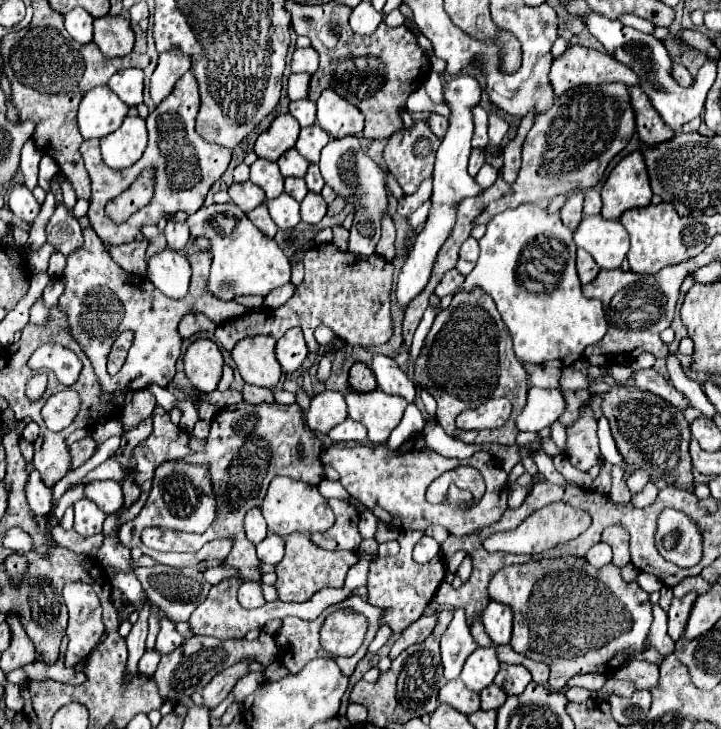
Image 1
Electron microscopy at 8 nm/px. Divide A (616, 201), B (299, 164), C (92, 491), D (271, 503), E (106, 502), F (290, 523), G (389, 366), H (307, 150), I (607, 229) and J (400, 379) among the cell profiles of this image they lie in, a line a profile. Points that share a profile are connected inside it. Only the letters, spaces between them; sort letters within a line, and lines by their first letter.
A
B
C E
D F
G J
H
I

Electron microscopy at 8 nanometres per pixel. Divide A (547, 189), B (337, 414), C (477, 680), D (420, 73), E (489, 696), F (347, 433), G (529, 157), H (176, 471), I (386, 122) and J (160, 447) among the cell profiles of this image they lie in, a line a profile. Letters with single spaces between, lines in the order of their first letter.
A G
B
C
D I
E
F
H
J

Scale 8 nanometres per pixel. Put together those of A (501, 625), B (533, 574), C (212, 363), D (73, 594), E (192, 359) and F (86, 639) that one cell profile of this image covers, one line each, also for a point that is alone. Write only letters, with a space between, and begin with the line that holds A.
A
B
C E
D F

